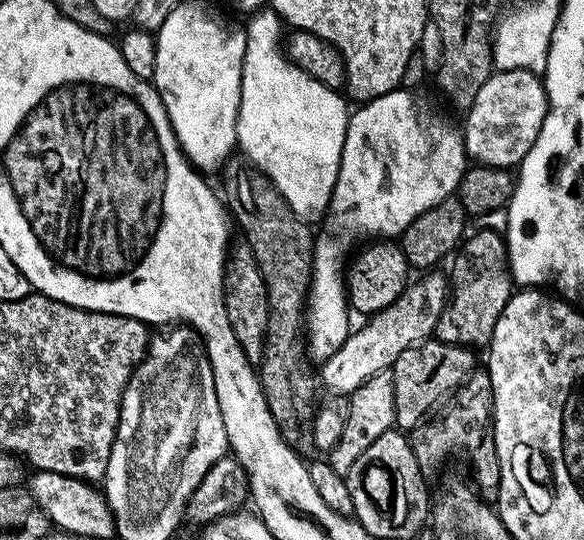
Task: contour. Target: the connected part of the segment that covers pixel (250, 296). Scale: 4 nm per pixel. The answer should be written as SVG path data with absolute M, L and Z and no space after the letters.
M239 238L229 246L226 271L222 278L222 298L225 301L225 315L228 317L228 323L236 334L238 344L244 349L245 356L250 363L261 364L267 323L270 320L270 306L267 286L264 285L264 279L260 277L251 246L244 238Z

